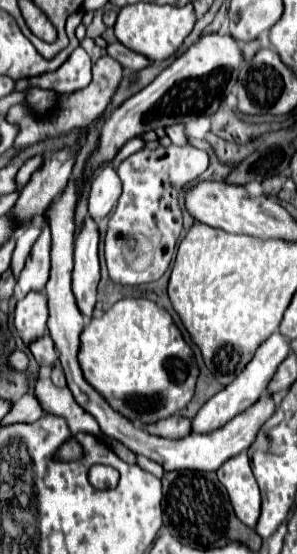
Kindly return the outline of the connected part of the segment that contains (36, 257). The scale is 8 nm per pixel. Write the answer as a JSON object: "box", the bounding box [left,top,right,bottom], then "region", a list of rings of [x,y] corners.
{"box":[17,222,51,294],"region":[[[43,222],[41,234],[35,240],[31,254],[25,262],[25,268],[17,280],[21,292],[23,294],[43,292],[49,280],[49,270],[51,270],[51,232],[49,232],[49,224]]]}

